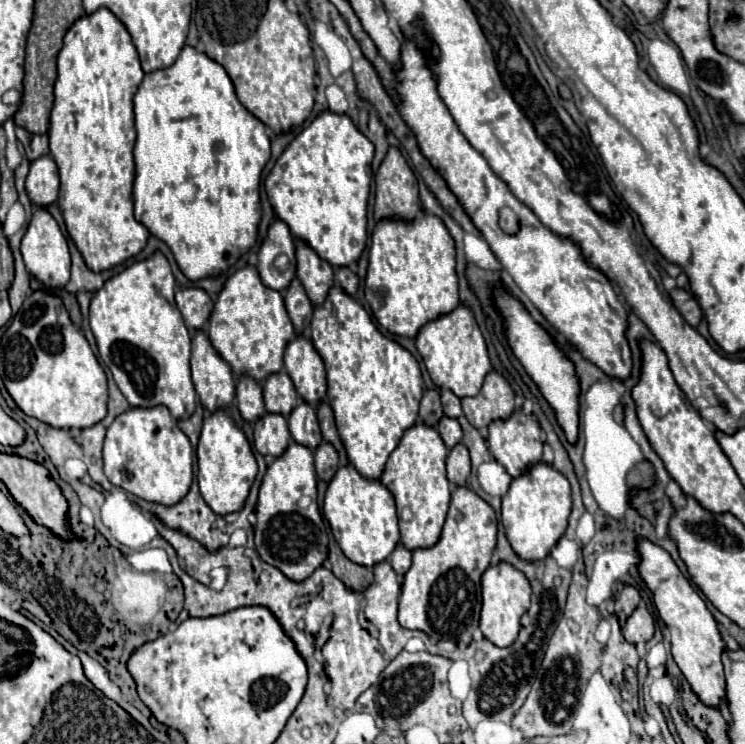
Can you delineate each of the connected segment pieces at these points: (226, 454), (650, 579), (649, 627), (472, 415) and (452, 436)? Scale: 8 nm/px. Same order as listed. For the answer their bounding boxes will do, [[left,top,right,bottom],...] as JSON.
[[197,410,257,516],[635,536,725,708],[623,604,655,644],[461,372,513,430],[437,416,461,450]]

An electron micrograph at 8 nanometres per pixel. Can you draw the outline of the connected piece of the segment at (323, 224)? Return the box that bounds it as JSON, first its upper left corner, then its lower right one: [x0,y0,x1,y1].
[265,112,373,266]

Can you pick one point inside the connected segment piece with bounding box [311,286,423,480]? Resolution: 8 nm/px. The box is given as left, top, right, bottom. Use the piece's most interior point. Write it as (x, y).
(374, 386)

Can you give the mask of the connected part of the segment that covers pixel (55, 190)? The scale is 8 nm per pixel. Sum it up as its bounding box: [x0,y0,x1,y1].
[25,156,59,208]

